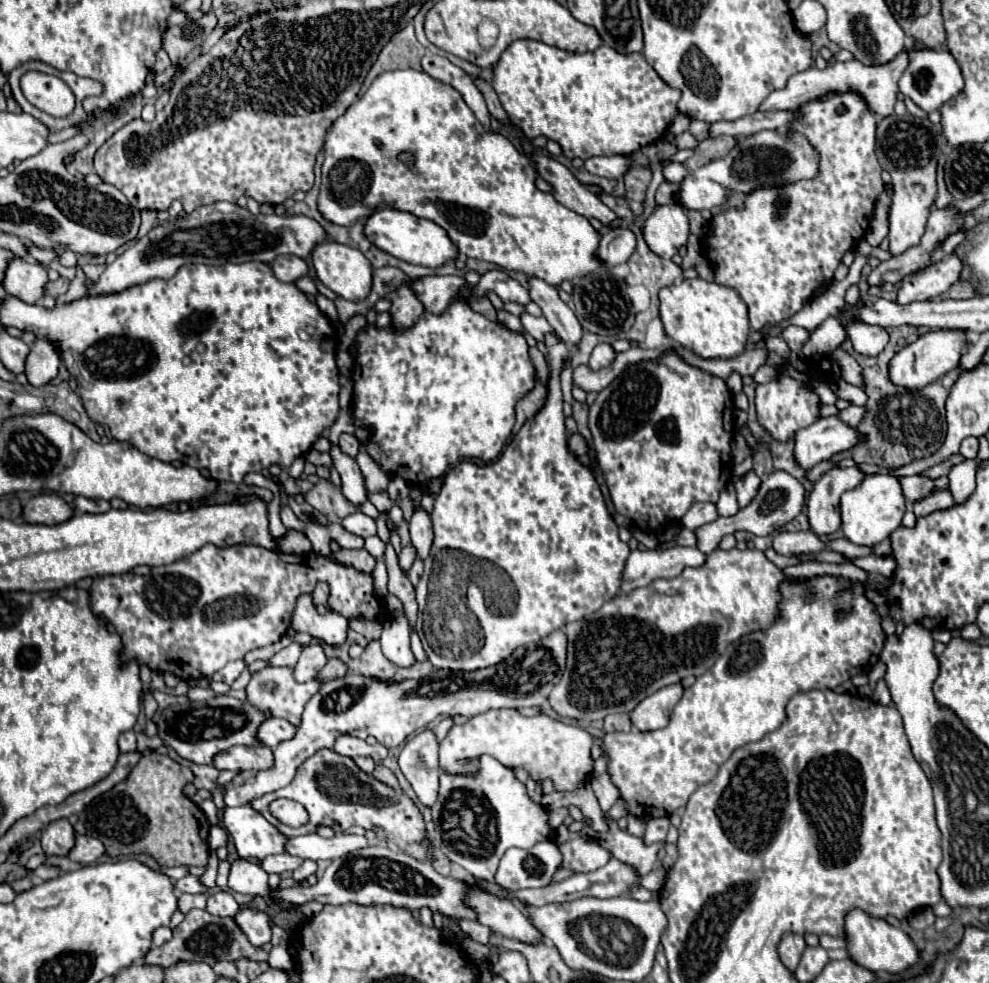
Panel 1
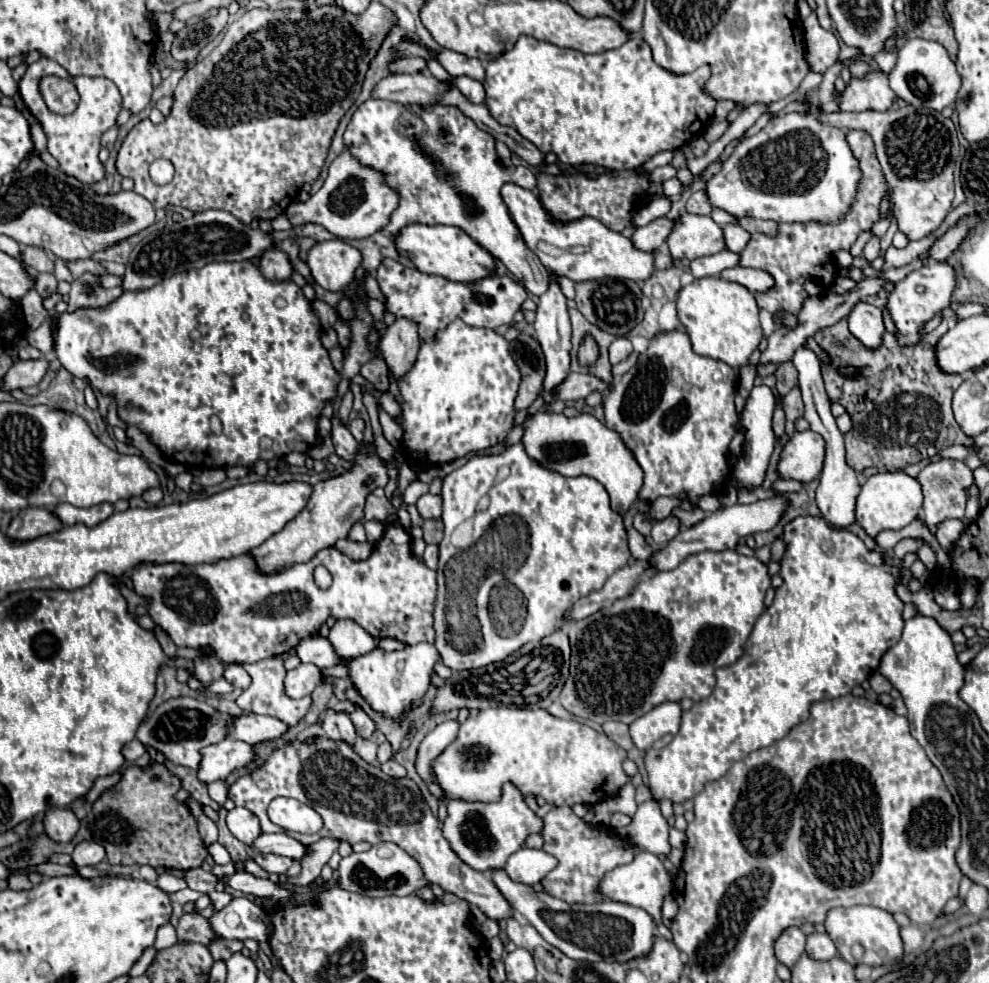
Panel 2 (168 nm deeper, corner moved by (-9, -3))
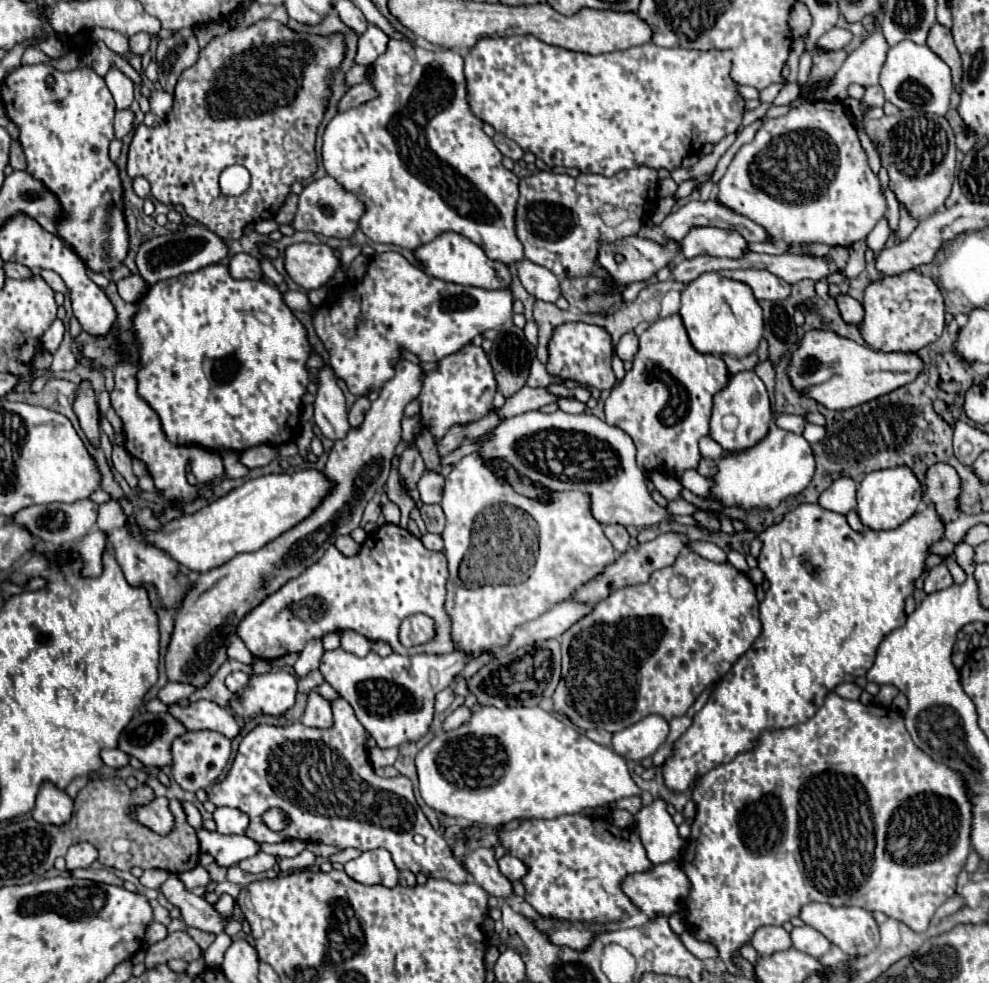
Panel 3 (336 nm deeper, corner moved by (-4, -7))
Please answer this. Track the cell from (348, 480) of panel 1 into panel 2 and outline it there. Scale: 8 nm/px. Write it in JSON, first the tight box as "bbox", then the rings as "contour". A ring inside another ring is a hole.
{"bbox":[332,416,358,462],"contour":[[[332,416],[332,442],[338,456],[342,456],[348,462],[354,458],[358,442],[352,438],[348,424],[344,424],[338,416]]]}

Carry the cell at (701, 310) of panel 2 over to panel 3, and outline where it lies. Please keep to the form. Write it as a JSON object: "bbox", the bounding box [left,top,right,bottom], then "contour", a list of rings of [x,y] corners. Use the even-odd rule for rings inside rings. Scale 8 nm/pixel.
{"bbox":[679,272,763,360],"contour":[[[717,272],[701,274],[681,292],[679,316],[685,324],[693,348],[701,354],[733,356],[737,360],[753,354],[763,338],[763,310],[743,282],[721,278]]]}

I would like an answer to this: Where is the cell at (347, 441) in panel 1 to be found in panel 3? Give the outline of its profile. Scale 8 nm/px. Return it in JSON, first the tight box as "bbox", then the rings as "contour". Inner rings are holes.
{"bbox":[349,396,371,428],"contour":[[[365,396],[357,398],[357,402],[355,402],[355,404],[353,404],[353,408],[349,410],[349,426],[351,426],[351,428],[361,426],[363,416],[365,416],[365,412],[369,410],[369,406],[371,406],[369,398],[365,398]]]}

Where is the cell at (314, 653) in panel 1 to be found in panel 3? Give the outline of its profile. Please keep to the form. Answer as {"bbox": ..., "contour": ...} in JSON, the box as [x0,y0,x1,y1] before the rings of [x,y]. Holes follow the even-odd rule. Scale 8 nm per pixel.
{"bbox":[231,670,297,718],"contour":[[[273,670],[263,678],[251,678],[249,684],[239,690],[231,704],[243,718],[251,714],[281,716],[295,704],[297,676],[285,670]]]}

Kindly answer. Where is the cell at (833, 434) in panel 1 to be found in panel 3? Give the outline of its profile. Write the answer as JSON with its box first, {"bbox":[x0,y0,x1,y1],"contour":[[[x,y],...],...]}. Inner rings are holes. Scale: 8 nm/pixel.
{"bbox":[713,424,815,508],"contour":[[[771,424],[769,434],[751,450],[739,454],[727,454],[717,462],[719,472],[715,476],[713,496],[727,506],[741,508],[775,508],[787,496],[803,492],[815,472],[815,458],[809,442],[803,436],[785,432]]]}

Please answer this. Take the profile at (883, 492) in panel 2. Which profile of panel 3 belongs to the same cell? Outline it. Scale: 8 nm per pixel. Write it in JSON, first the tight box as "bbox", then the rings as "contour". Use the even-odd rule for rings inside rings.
{"bbox":[857,466,923,530],"contour":[[[907,466],[871,472],[863,478],[863,482],[857,488],[857,514],[863,526],[871,530],[893,530],[907,522],[917,512],[921,492],[923,488],[919,480],[915,478],[915,474],[911,474],[911,470],[907,470]]]}

